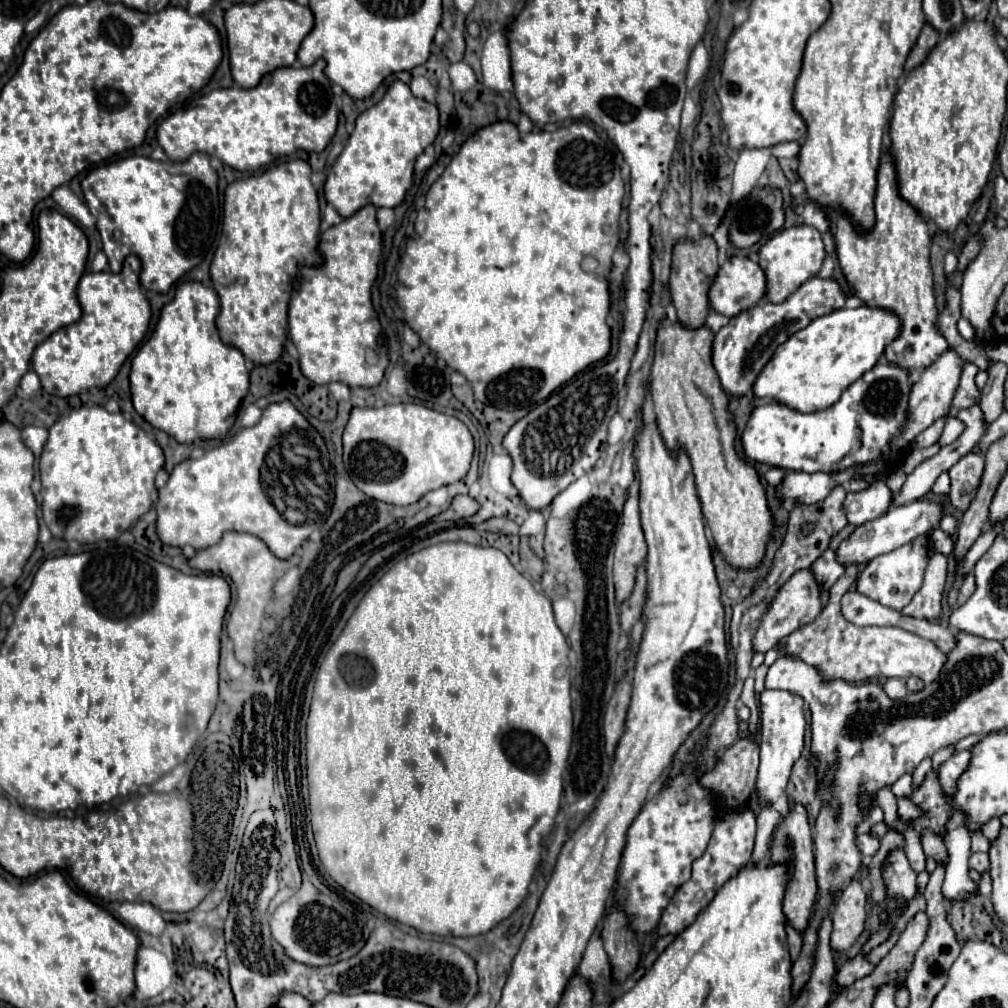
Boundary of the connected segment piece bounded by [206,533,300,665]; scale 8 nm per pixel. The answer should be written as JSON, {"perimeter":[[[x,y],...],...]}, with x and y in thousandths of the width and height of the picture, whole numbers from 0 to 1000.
{"perimeter":[[[224,529],[220,533],[220,537],[212,543],[204,545],[204,553],[206,555],[214,555],[214,563],[222,568],[228,570],[228,574],[234,580],[236,586],[236,594],[234,594],[234,602],[228,608],[226,614],[226,630],[232,636],[232,650],[240,660],[246,660],[252,656],[252,644],[254,644],[254,628],[258,626],[258,618],[264,606],[264,600],[270,596],[272,592],[272,580],[278,572],[282,572],[282,568],[296,561],[296,551],[290,555],[276,555],[270,551],[270,547],[264,543],[262,537],[258,537],[256,533],[248,531],[248,529]]]}

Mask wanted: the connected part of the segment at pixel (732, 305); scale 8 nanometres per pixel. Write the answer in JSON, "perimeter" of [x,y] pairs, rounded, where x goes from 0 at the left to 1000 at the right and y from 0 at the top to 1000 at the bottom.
{"perimeter":[[[726,255],[714,265],[702,295],[710,311],[720,314],[734,313],[740,305],[748,305],[760,295],[760,273],[752,261],[740,255]]]}

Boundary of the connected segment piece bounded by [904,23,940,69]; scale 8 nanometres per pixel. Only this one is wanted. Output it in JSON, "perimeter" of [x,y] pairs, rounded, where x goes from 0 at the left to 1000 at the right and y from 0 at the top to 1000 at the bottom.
{"perimeter":[[[919,23],[919,25],[915,27],[913,37],[911,37],[909,45],[905,47],[905,51],[903,51],[903,55],[901,55],[897,66],[903,66],[903,68],[905,68],[905,66],[913,64],[913,63],[919,59],[919,55],[923,53],[923,49],[925,49],[931,41],[933,41],[931,31],[927,31],[927,27],[923,27],[923,23]]]}

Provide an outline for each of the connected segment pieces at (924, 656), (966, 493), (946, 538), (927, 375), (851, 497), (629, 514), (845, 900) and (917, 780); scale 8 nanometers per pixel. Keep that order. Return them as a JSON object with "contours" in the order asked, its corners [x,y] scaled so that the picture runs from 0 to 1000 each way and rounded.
{"contours":[[[[841,561],[839,568],[827,578],[827,582],[823,584],[823,596],[817,602],[817,606],[800,622],[792,624],[790,628],[782,630],[780,634],[774,636],[774,640],[778,640],[778,646],[784,650],[792,650],[796,652],[800,658],[810,660],[815,668],[817,674],[837,674],[837,676],[859,676],[859,674],[881,674],[881,672],[891,672],[891,674],[901,674],[903,670],[913,672],[917,678],[925,678],[927,674],[931,674],[931,666],[935,666],[937,658],[938,658],[938,648],[931,646],[931,642],[927,642],[927,638],[923,638],[923,634],[915,634],[907,628],[895,626],[893,622],[851,622],[843,616],[839,616],[833,608],[833,594],[835,590],[849,578],[851,574],[851,563],[849,561]]],[[[968,447],[956,451],[944,465],[942,465],[942,475],[944,475],[944,485],[942,485],[942,501],[946,501],[952,507],[958,507],[962,497],[966,495],[972,473],[976,467],[976,453]]],[[[933,523],[927,525],[927,529],[925,529],[923,535],[925,535],[925,539],[927,539],[927,545],[929,545],[931,549],[935,549],[935,551],[942,551],[942,547],[946,545],[946,535],[944,535],[944,531],[938,529],[938,527],[935,527]]],[[[940,344],[915,372],[913,378],[907,380],[905,392],[903,392],[903,412],[901,412],[901,422],[897,426],[897,430],[889,436],[889,443],[899,447],[903,443],[903,439],[907,438],[907,434],[911,430],[915,430],[917,426],[921,426],[929,416],[937,414],[942,408],[944,396],[946,396],[946,388],[950,386],[950,376],[954,372],[954,364],[956,364],[956,356],[950,352],[950,348],[946,344]]],[[[869,475],[859,487],[839,491],[839,513],[845,521],[855,521],[859,517],[879,511],[879,507],[885,503],[885,497],[887,491],[883,483],[875,475]]],[[[633,479],[623,487],[619,499],[619,515],[611,535],[611,555],[609,555],[609,580],[611,580],[611,598],[615,600],[629,582],[631,564],[641,555],[641,535],[635,519],[635,487]]],[[[845,872],[837,880],[825,904],[827,924],[823,939],[827,943],[841,943],[857,924],[859,908],[861,908],[861,886],[855,882],[851,874]]],[[[917,753],[917,755],[907,763],[907,767],[905,767],[905,771],[907,771],[907,781],[915,777],[915,773],[919,771],[919,767],[921,767],[923,763],[925,763],[925,753]]]]}

